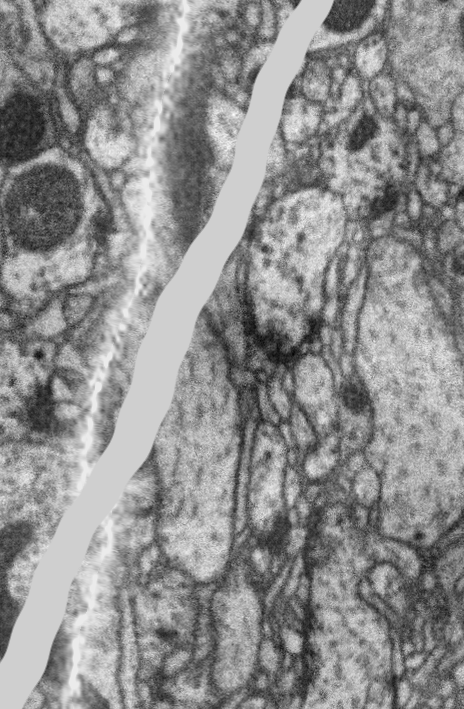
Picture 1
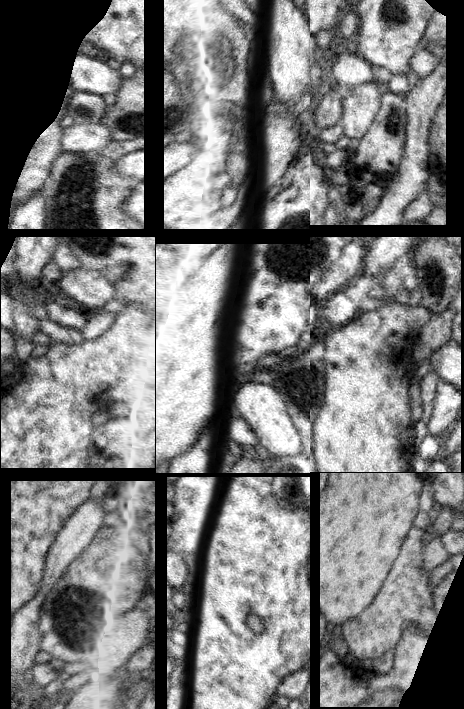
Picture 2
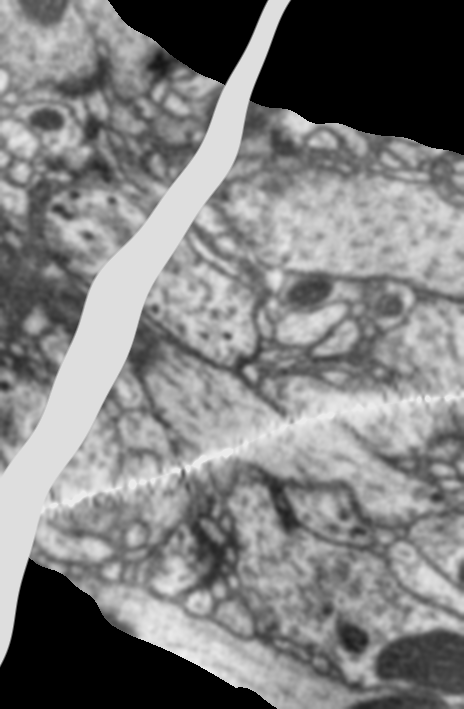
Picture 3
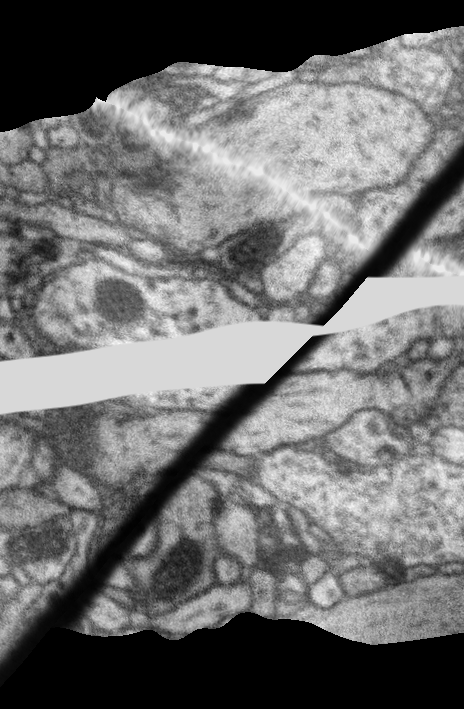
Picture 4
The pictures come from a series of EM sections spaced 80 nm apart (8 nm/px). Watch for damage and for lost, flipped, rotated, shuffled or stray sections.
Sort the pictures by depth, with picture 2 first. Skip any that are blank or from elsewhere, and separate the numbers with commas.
2, 4, 3, 1

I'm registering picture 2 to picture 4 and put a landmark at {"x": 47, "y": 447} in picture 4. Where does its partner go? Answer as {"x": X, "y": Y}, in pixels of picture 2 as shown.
{"x": 276, "y": 124}

